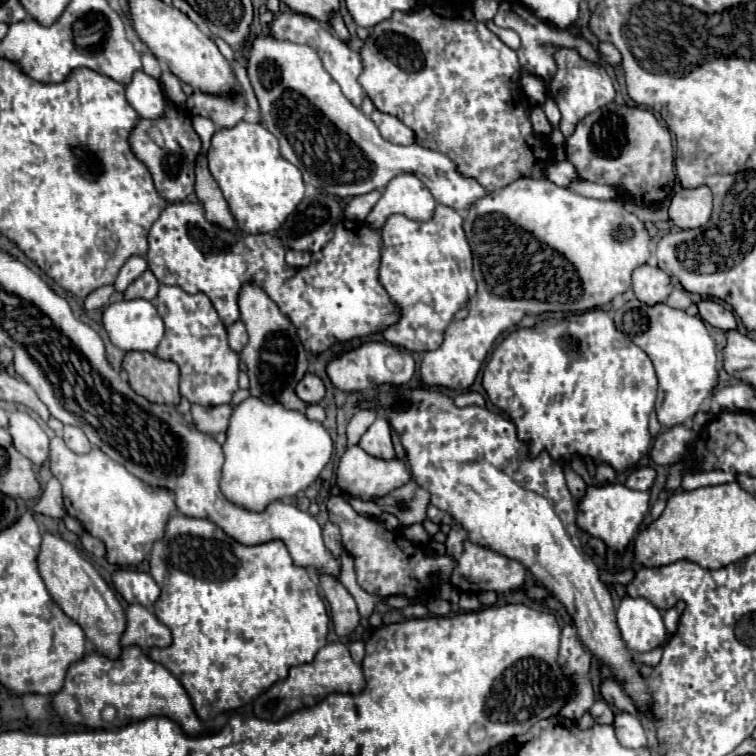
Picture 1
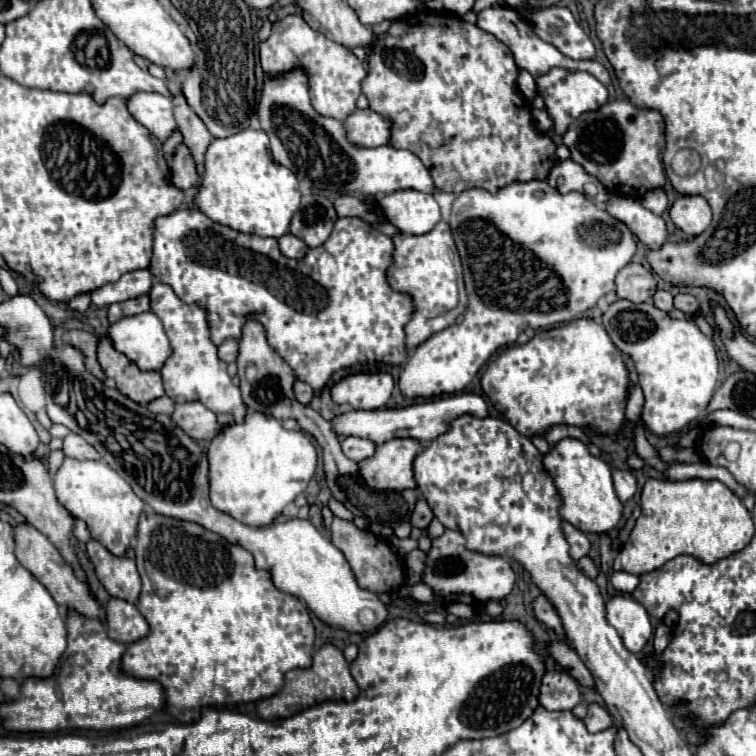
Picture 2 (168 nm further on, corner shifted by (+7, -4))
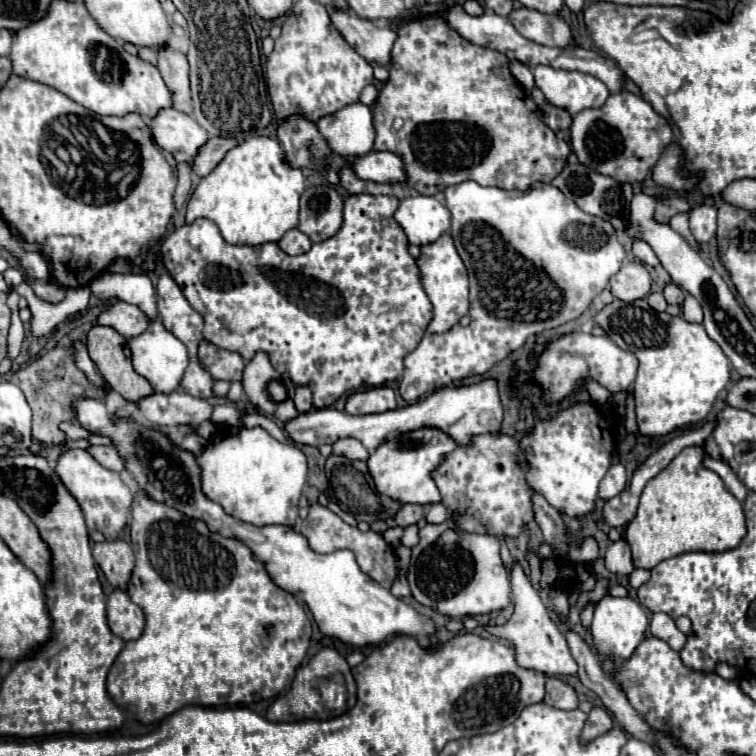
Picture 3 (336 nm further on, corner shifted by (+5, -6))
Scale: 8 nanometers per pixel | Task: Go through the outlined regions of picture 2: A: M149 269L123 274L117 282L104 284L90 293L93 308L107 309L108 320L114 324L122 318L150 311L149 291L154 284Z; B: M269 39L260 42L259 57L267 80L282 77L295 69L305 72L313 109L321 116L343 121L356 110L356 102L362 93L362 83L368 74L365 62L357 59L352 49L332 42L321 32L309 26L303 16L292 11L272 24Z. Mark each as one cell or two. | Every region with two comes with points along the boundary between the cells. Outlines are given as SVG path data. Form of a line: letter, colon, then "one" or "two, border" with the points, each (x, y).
A: two, border (147, 295), (139, 295), (117, 301), (111, 303), (106, 308)
B: one

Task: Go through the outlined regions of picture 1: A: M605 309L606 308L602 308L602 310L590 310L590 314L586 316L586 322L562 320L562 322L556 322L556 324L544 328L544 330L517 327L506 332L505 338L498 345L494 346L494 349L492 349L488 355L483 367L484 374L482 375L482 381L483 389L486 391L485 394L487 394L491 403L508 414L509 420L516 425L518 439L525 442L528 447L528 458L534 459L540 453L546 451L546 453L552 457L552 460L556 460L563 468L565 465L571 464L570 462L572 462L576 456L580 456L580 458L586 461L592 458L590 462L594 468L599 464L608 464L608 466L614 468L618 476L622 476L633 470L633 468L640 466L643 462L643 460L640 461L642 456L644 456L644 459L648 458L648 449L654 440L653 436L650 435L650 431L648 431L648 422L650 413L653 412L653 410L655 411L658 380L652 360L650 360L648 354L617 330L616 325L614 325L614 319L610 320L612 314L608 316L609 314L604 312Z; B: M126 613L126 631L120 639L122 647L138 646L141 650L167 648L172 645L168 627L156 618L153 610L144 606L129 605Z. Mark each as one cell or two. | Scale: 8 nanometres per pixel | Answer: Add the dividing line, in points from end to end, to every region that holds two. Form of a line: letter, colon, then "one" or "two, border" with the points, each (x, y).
A: one
B: one

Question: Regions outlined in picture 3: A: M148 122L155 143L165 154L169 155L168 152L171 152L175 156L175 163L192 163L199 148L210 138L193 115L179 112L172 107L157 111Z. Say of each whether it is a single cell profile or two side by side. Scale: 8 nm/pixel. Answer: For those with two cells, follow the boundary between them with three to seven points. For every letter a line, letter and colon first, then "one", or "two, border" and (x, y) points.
A: one

